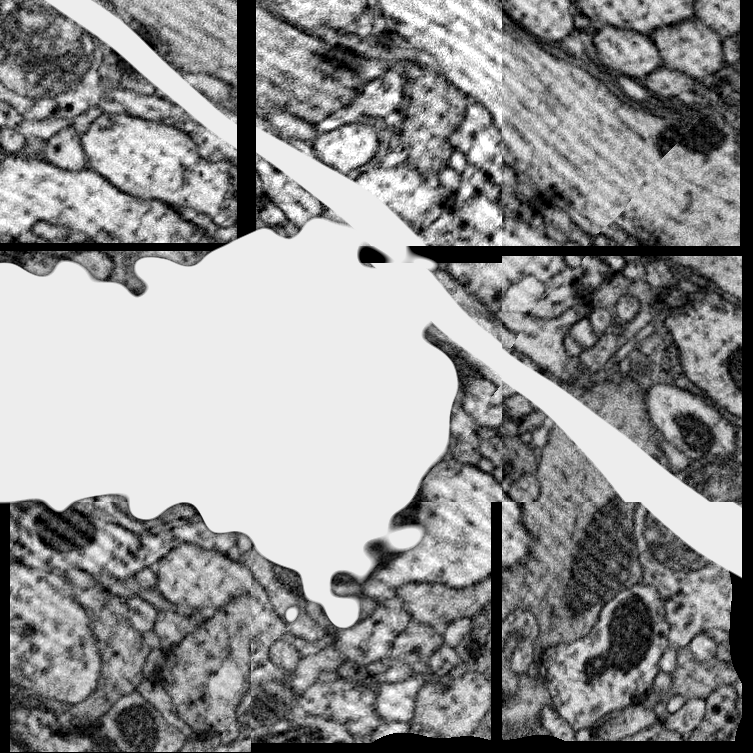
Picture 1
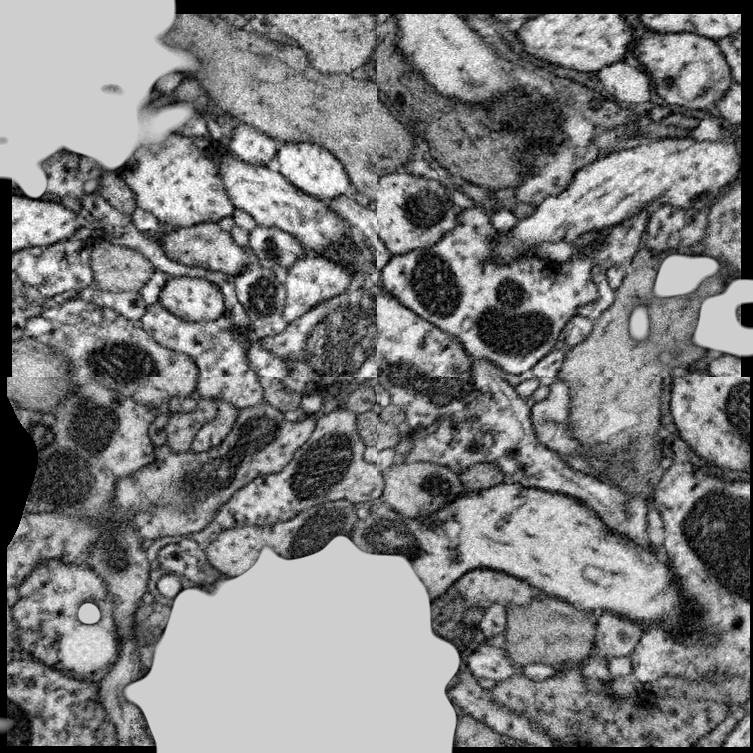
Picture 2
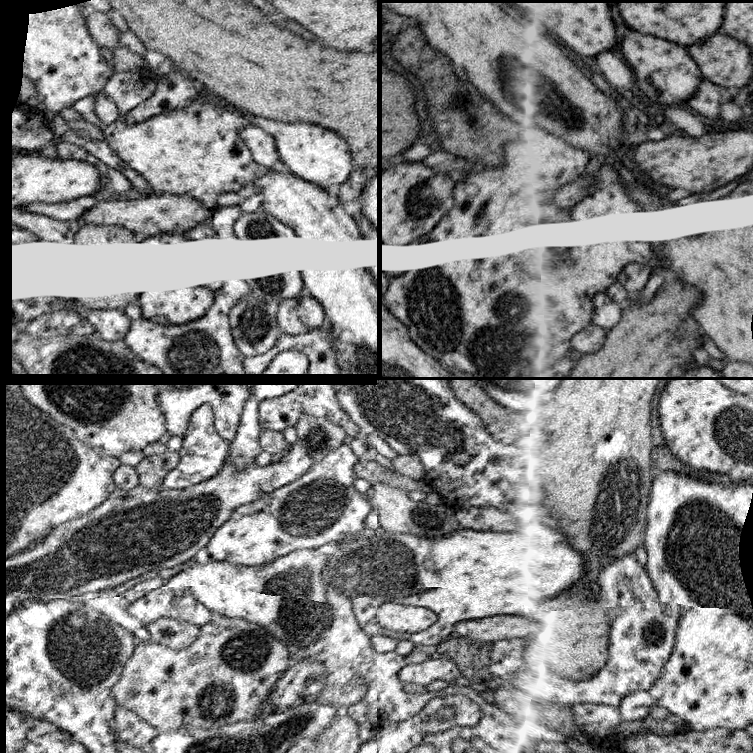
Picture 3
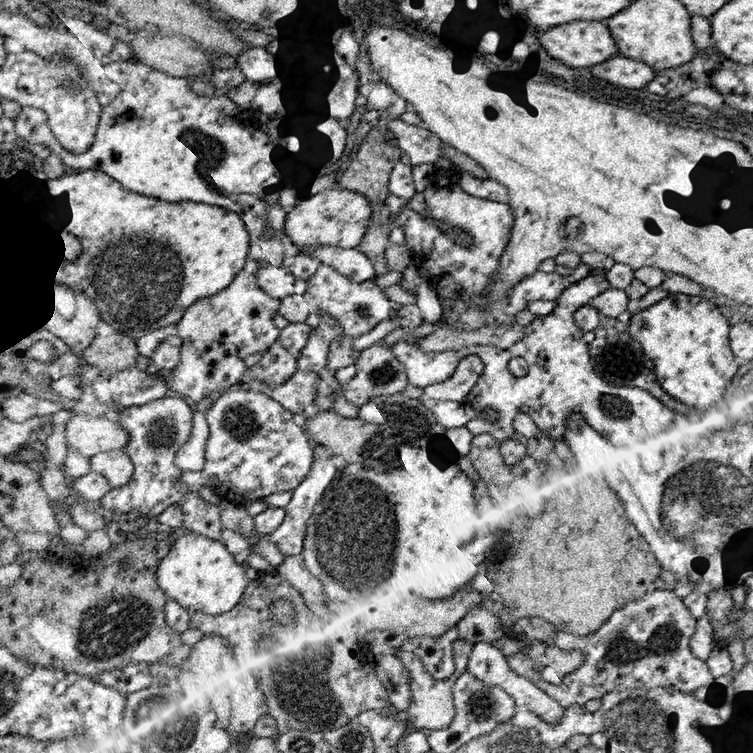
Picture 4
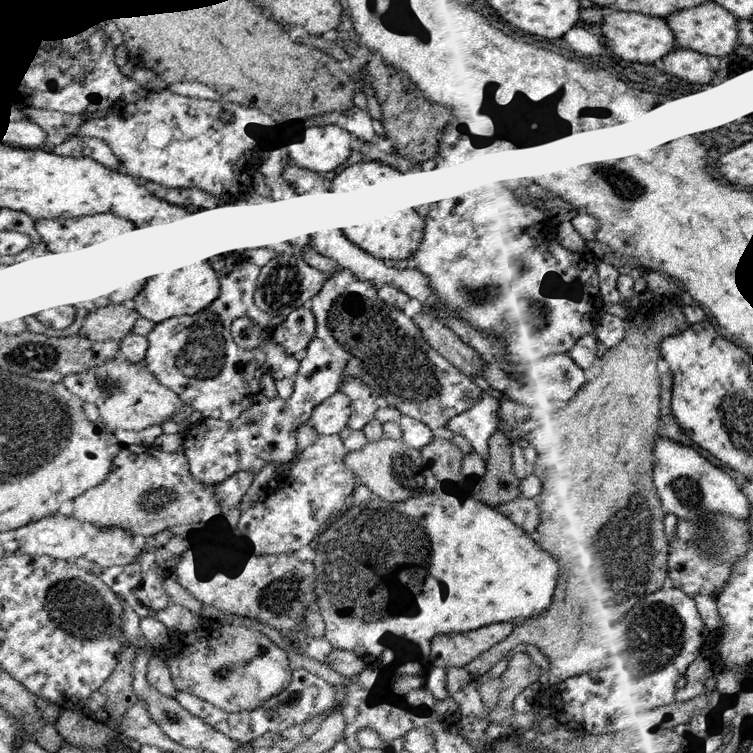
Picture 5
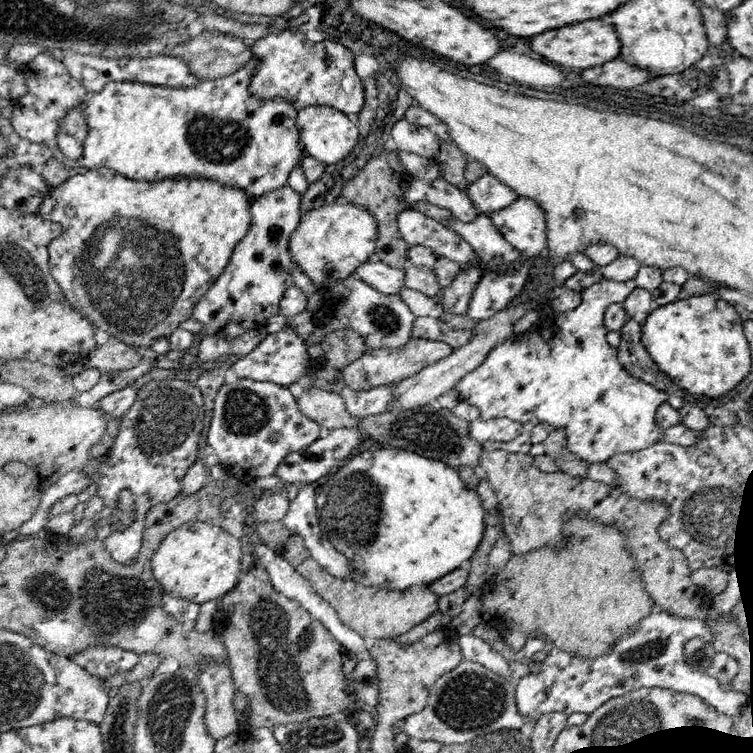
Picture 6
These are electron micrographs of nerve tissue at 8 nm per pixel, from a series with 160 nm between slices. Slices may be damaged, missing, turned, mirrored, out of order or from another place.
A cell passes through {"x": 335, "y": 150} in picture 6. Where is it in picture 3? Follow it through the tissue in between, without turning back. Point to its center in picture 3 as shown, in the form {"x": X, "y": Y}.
{"x": 311, "y": 152}

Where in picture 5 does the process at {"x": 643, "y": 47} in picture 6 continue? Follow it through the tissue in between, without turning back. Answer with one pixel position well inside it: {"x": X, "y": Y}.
{"x": 709, "y": 29}

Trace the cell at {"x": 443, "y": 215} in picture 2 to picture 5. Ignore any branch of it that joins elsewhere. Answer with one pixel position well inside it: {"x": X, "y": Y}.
{"x": 386, "y": 226}

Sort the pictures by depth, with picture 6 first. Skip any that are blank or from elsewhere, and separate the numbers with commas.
6, 4, 1, 5, 3, 2

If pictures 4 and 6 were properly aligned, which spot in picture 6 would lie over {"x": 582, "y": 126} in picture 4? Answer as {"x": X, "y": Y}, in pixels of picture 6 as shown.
{"x": 601, "y": 131}

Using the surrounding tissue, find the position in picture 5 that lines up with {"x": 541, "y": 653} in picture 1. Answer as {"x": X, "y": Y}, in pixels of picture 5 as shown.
{"x": 552, "y": 686}

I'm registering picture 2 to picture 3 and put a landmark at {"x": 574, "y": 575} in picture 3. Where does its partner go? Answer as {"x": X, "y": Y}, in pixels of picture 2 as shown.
{"x": 584, "y": 548}

